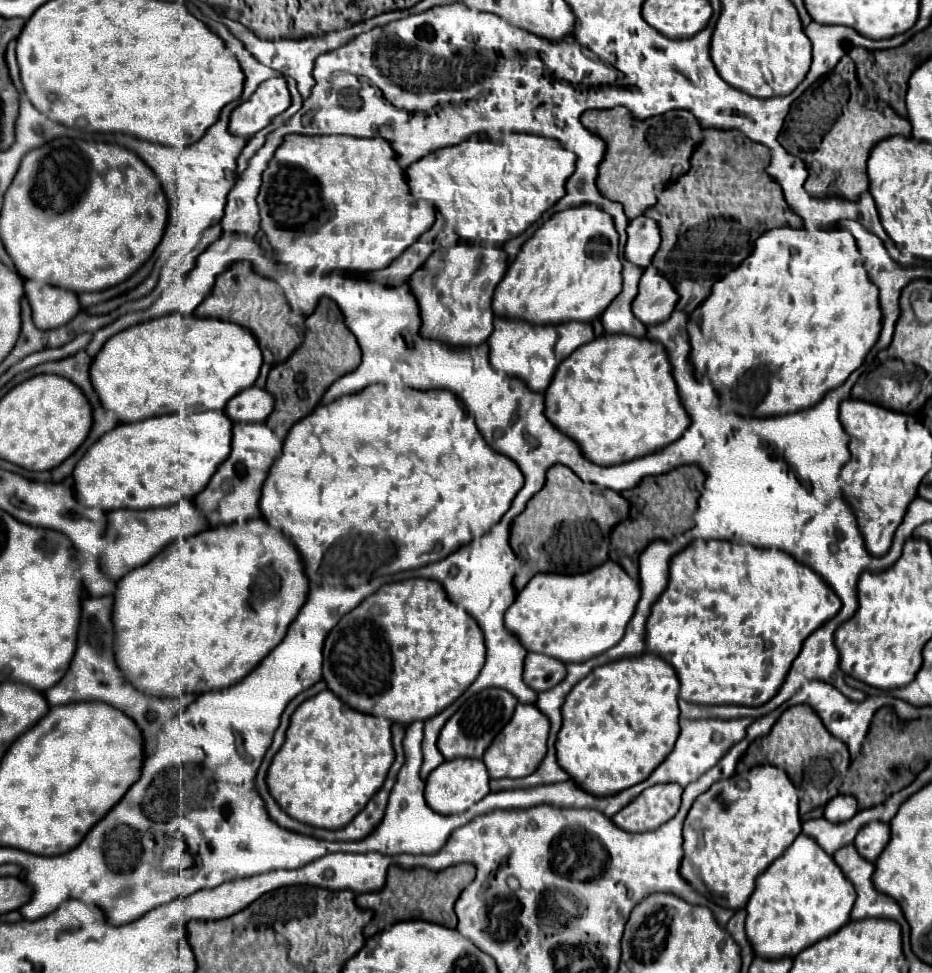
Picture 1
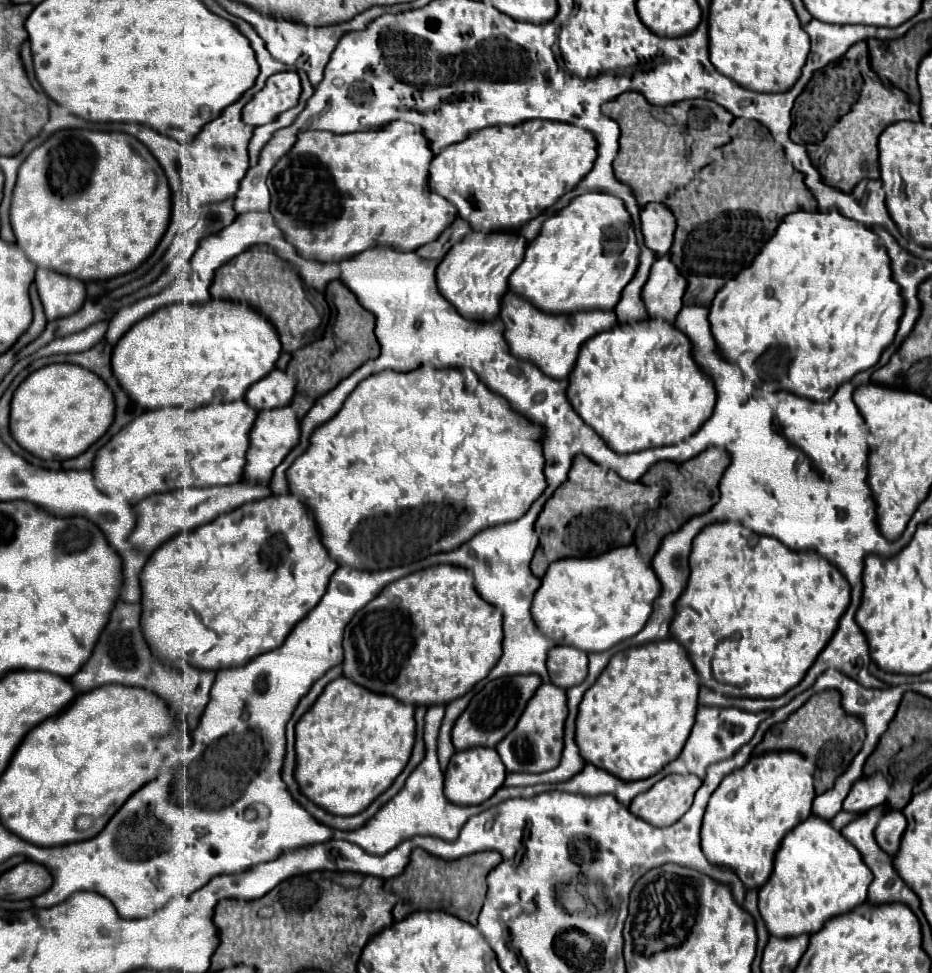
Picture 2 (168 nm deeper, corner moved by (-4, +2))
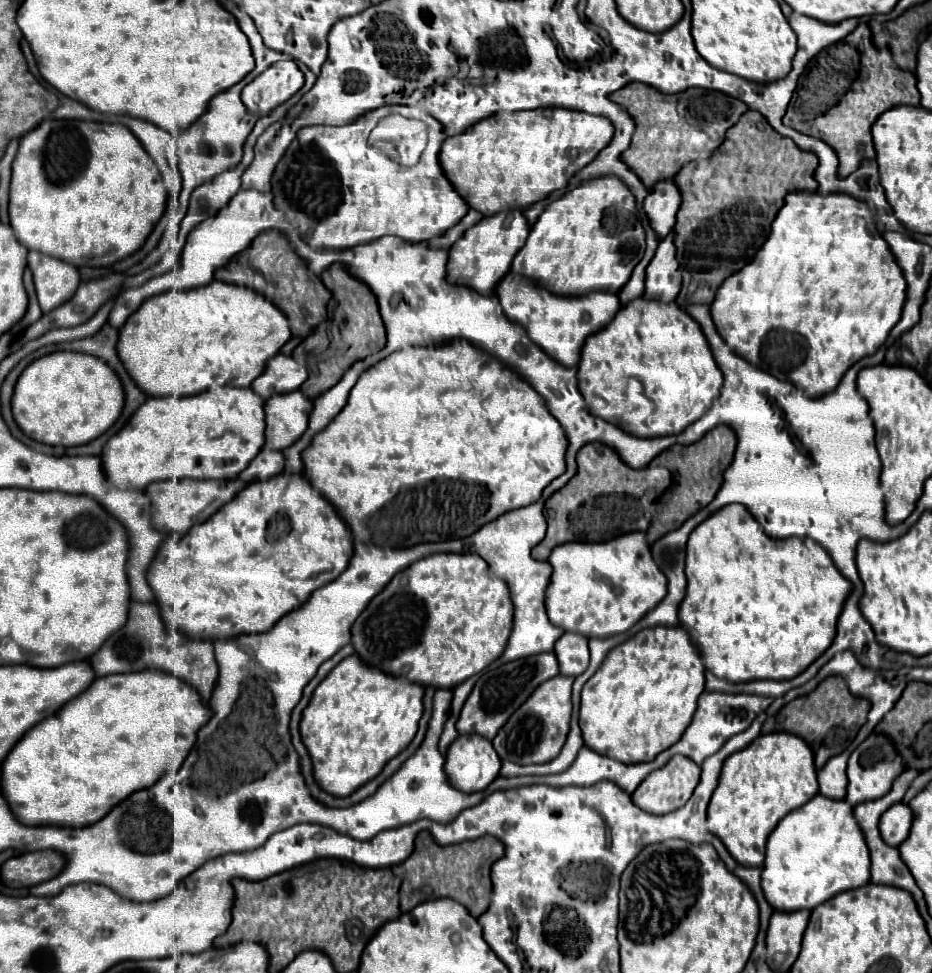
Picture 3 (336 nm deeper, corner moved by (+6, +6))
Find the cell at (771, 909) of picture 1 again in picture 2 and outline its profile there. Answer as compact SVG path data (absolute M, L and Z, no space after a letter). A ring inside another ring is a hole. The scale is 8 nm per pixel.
M810 815L810 819L806 819L794 831L790 831L790 835L786 835L786 839L782 841L782 847L774 861L772 875L758 891L758 911L772 937L790 939L798 935L812 935L818 933L828 919L844 915L846 911L852 911L856 905L864 903L870 881L872 873L864 865L860 853L854 847L850 847L850 843L840 835L840 831L830 827L828 819Z

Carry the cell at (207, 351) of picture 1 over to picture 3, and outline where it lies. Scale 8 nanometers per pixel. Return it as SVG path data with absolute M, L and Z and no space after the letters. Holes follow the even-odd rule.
M212 281L192 291L168 291L142 303L120 329L118 355L150 397L196 395L212 385L248 387L292 337L284 311L248 287Z

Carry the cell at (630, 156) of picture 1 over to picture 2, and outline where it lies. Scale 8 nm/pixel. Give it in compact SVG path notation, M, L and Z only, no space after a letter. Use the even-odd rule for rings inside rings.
M622 93L602 105L602 113L620 125L620 151L614 159L614 175L632 187L640 207L650 201L664 201L670 191L684 187L698 169L708 165L714 159L714 149L728 141L728 125L734 119L724 107L708 99L654 107L640 93Z

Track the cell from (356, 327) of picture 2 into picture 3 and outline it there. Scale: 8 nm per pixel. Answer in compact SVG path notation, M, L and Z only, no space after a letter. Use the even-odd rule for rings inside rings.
M340 263L330 265L320 277L322 277L324 285L332 291L334 303L336 303L334 317L332 317L330 325L326 327L328 337L312 337L312 333L310 333L294 349L294 357L304 359L310 369L310 377L300 387L300 391L310 399L316 399L320 393L328 391L334 383L338 383L352 363L368 357L370 353L384 349L384 345L386 345L386 327L384 327L384 321L380 319L376 295L372 295L372 291L368 291L368 287L364 287L364 283L360 283L360 279L352 277L348 273L348 269Z

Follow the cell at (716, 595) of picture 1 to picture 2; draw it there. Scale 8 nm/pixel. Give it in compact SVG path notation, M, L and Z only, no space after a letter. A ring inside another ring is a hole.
M724 521L724 523L712 523L712 525L704 527L692 541L692 553L690 553L688 565L690 565L690 577L688 577L686 589L682 591L682 595L678 597L678 601L674 605L674 617L672 617L672 623L670 623L670 639L676 639L688 651L688 657L690 657L690 661L692 661L696 673L698 673L700 685L708 687L716 693L722 693L726 697L774 699L774 697L780 697L782 693L786 693L788 689L796 687L800 683L800 679L806 675L808 667L818 657L818 653L824 649L824 645L828 643L832 633L836 631L838 619L842 617L842 613L846 611L846 607L850 603L848 581L824 557L820 557L814 551L790 551L778 539L758 535L758 533L750 531L748 527L744 527L740 521Z

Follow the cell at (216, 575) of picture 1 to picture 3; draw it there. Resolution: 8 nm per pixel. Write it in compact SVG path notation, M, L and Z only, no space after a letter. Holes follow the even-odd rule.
M280 473L272 479L260 481L260 483L248 483L248 487L244 487L244 491L240 491L238 497L234 497L230 503L226 503L216 515L212 515L208 521L192 527L184 537L180 537L178 541L174 541L174 537L168 537L162 547L158 549L158 555L154 559L154 563L148 569L148 583L156 595L156 603L162 611L162 617L166 619L166 625L170 629L178 629L184 631L188 637L200 637L200 639L226 639L226 637L236 637L240 633L264 633L268 629L272 629L272 625L284 617L288 611L296 609L298 605L302 605L310 593L314 589L320 589L322 585L334 581L340 573L346 571L350 557L354 553L354 539L350 533L350 527L342 521L342 517L338 515L336 507L322 497L322 493L318 489L312 487L312 483L306 479L304 473Z

